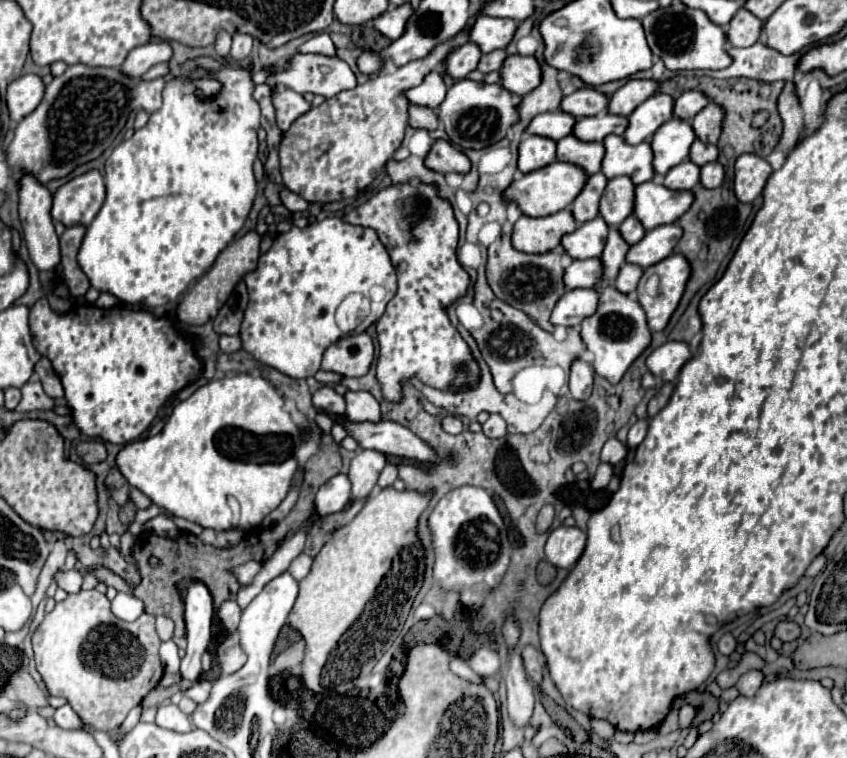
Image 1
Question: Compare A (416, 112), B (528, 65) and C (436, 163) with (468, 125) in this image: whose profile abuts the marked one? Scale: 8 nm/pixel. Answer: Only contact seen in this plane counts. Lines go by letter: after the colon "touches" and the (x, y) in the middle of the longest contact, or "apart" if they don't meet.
A: touches (437, 118)
B: touches (505, 89)
C: touches (456, 145)

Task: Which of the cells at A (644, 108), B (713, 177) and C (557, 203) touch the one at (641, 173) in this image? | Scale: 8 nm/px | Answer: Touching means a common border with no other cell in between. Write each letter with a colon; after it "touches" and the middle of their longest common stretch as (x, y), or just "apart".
A: touches (632, 144)
B: apart
C: apart

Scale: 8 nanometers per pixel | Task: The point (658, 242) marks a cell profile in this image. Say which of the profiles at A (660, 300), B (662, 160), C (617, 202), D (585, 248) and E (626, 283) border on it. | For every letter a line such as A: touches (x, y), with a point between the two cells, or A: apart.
A: touches (659, 261)
B: apart
C: apart
D: apart
E: touches (635, 264)

